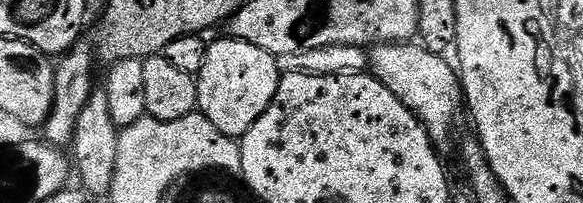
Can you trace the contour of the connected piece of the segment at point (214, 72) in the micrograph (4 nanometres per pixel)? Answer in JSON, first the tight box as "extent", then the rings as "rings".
{"extent":[196,37,281,140],"rings":[[[223,37],[217,43],[208,43],[206,62],[202,65],[196,79],[196,102],[199,114],[205,115],[218,129],[218,133],[226,133],[234,140],[239,140],[266,113],[270,101],[274,101],[274,93],[280,84],[281,70],[277,56],[266,53],[266,49],[258,49],[258,45],[250,45],[246,41],[238,41],[231,37]]]}

